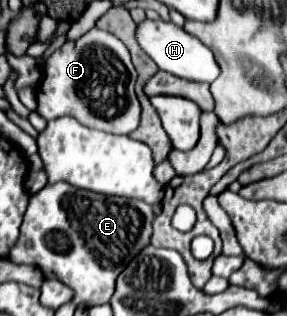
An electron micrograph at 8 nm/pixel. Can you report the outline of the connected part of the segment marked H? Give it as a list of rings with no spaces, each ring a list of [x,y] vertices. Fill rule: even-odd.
[[[143,21],[137,25],[137,39],[141,49],[157,63],[159,69],[187,79],[187,81],[199,81],[199,83],[213,83],[219,77],[219,63],[215,61],[215,55],[209,47],[205,47],[199,39],[189,35],[185,29],[177,27],[175,23],[165,21]]]

